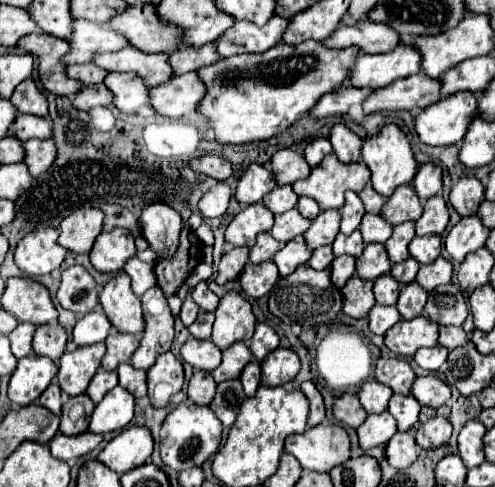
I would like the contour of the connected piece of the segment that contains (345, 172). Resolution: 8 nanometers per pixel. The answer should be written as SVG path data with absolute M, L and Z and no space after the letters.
M327 154L321 164L311 168L309 178L297 180L293 184L293 190L299 196L313 198L321 210L329 210L343 206L343 194L347 190L361 192L369 178L371 172L363 162L343 164L335 154Z

